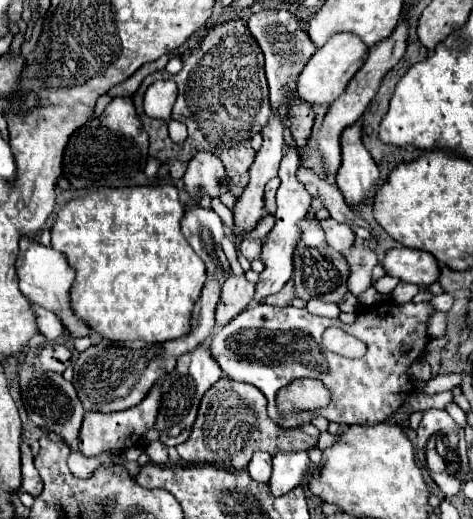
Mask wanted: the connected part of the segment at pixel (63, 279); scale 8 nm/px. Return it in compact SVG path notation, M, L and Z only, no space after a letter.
M23 236L19 240L19 256L17 256L17 276L19 276L19 288L27 300L31 300L37 306L43 306L59 316L63 326L71 332L73 338L87 336L89 328L73 314L69 306L69 288L75 278L75 270L67 264L65 256L51 246L43 246L41 242Z

